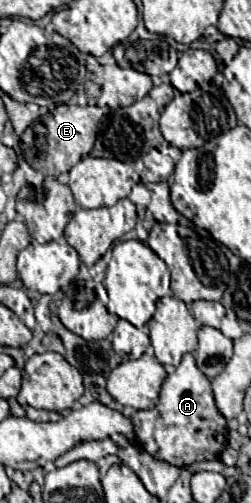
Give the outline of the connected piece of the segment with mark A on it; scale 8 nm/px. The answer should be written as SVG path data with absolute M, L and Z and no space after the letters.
M191 353L183 355L179 367L167 375L157 407L137 411L131 421L135 425L137 443L155 459L167 461L175 467L187 467L195 461L217 459L227 443L227 421L217 411L211 383L197 369Z

